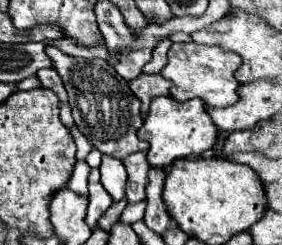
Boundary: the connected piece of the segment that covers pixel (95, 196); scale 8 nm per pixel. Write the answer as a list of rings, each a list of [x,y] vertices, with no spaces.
[[[90,170],[90,178],[88,178],[88,188],[90,188],[90,196],[88,196],[88,208],[86,208],[86,224],[88,226],[96,226],[96,220],[106,212],[106,208],[112,204],[112,198],[108,196],[108,192],[104,190],[104,186],[100,184],[100,176],[98,170]]]

